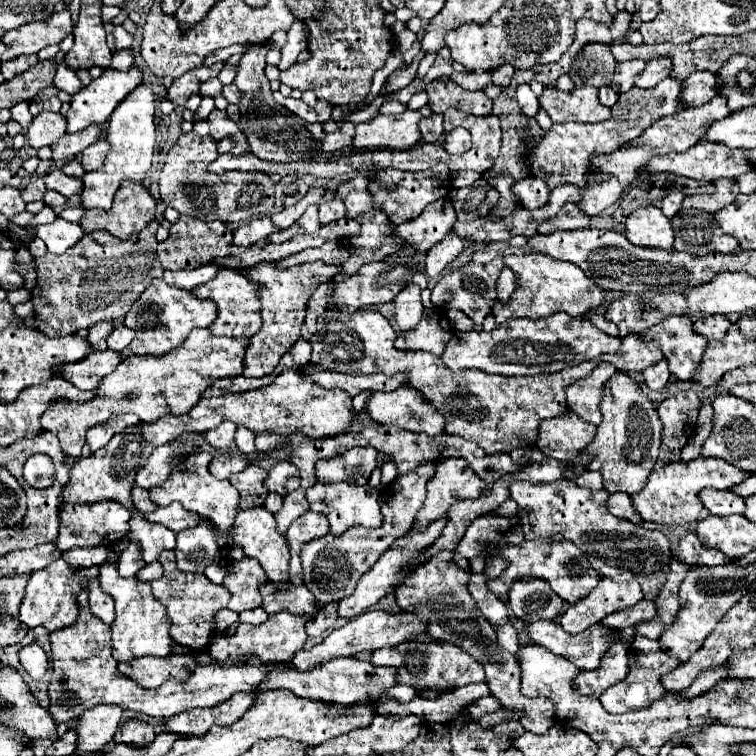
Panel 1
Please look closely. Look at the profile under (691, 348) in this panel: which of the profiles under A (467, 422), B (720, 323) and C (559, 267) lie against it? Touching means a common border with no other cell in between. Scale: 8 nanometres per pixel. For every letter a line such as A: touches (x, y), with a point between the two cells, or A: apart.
A: touches (656, 341)
B: touches (698, 332)
C: apart

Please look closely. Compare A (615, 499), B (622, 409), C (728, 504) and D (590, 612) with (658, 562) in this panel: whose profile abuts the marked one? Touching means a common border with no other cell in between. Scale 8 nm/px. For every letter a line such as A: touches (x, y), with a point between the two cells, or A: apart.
A: touches (619, 516)
B: touches (591, 488)
C: apart
D: touches (625, 581)

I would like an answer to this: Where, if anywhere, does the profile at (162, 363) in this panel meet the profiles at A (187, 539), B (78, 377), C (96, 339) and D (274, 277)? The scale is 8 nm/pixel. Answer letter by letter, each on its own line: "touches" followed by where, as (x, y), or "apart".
A: apart
B: touches (108, 374)
C: apart
D: touches (244, 355)

